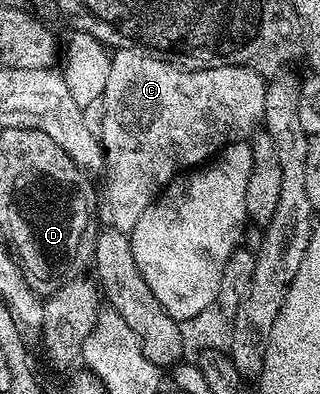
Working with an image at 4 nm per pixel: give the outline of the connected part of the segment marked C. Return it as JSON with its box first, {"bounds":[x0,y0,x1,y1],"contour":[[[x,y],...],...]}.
{"bounds":[101,48,267,232],"contour":[[[143,48],[116,49],[110,59],[108,79],[101,97],[101,145],[107,174],[107,187],[103,190],[103,202],[107,205],[106,225],[113,230],[129,232],[141,212],[145,212],[145,208],[149,208],[178,175],[214,159],[228,145],[227,137],[242,106],[243,116],[249,122],[258,123],[263,116],[267,82],[258,69],[211,64],[203,68],[207,70],[182,70],[166,60],[171,61]]]}

